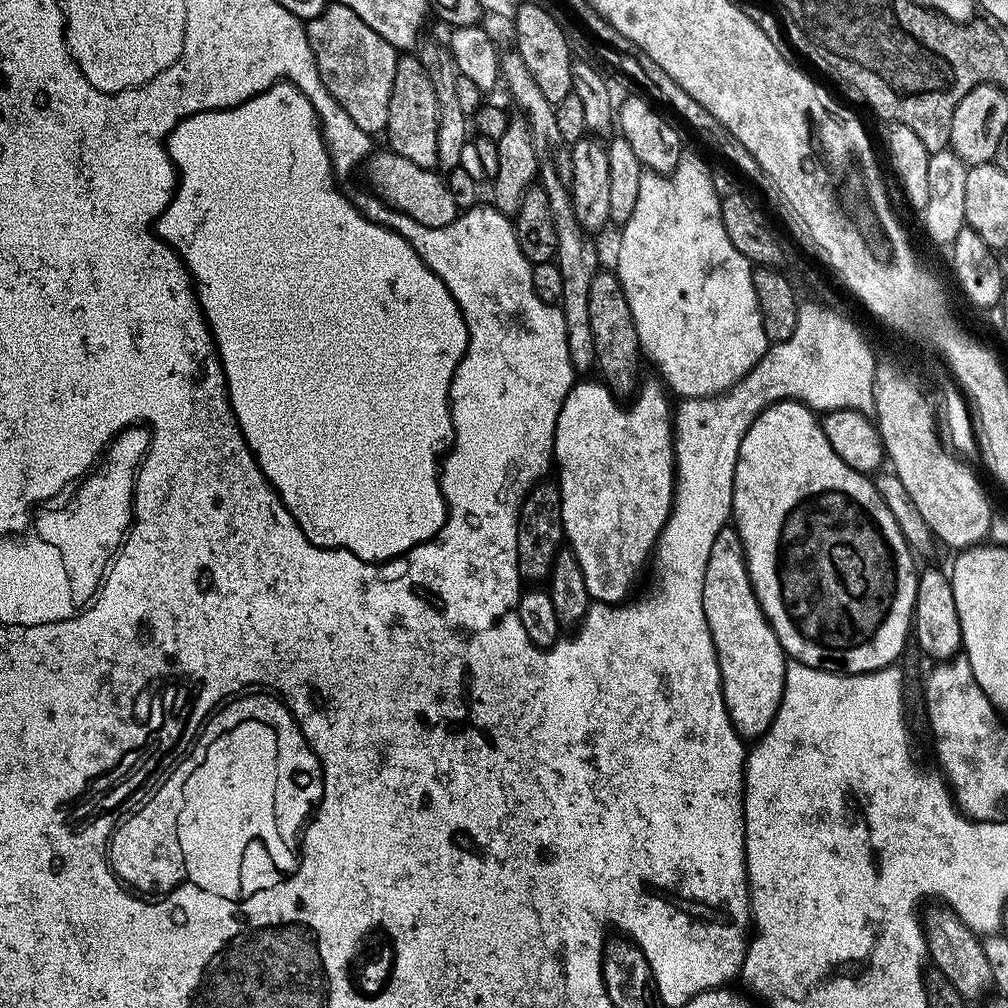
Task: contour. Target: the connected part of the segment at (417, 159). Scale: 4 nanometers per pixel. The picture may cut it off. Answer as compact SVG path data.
M408 54L401 57L398 70L395 72L394 94L390 104L390 122L386 139L389 140L391 151L404 157L414 164L424 169L437 169L440 159L438 158L438 122L440 121L440 107L438 106L438 96L435 93L434 84L430 80L425 67L422 66L415 55Z

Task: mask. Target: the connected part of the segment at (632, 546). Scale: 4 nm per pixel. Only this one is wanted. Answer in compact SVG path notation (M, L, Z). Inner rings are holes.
M656 380L639 389L629 412L620 405L623 403L612 389L603 383L577 383L558 418L554 457L558 472L560 468L558 511L567 543L572 543L569 544L570 551L578 558L582 574L586 574L586 590L598 604L620 606L631 597L628 595L635 590L636 579L643 574L647 564L649 567L666 522L672 517L677 482L674 408L668 405L669 389Z

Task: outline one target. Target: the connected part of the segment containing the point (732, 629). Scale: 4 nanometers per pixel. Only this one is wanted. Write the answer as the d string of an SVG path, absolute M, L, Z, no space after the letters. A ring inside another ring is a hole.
M735 527L724 528L722 534L718 534L718 538L714 541L710 553L710 566L706 566L704 605L706 606L706 622L710 622L710 630L718 654L718 666L724 687L724 701L736 731L744 738L765 736L775 722L778 710L782 706L790 660L783 646L778 642L778 634L774 634L762 606L758 602L756 591L752 585L752 575L748 572L748 559L744 553L744 543Z

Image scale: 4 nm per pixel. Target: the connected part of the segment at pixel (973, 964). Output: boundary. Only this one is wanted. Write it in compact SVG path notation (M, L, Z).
M932 906L932 908L923 913L922 923L924 926L924 936L928 940L928 954L931 963L934 965L935 971L941 972L943 976L950 982L950 986L954 986L954 990L958 990L958 994L962 994L962 998L969 1002L975 1000L984 1000L988 995L993 995L995 989L994 973L990 968L990 959L986 956L986 950L981 939L966 927L959 915L946 906Z

